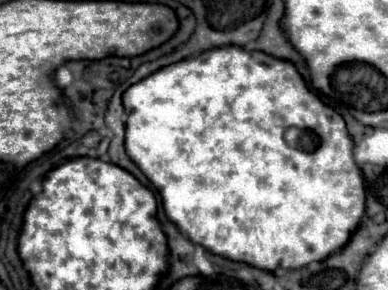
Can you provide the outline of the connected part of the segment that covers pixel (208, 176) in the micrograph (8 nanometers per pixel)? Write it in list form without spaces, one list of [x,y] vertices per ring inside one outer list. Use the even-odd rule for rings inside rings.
[[[238,45],[228,47],[216,47],[200,53],[198,57],[188,57],[178,63],[166,65],[142,81],[130,85],[122,93],[122,105],[126,111],[126,137],[124,147],[128,157],[140,167],[140,171],[152,181],[152,185],[162,191],[162,207],[166,217],[184,233],[192,243],[202,245],[204,249],[222,255],[230,261],[242,261],[258,269],[274,271],[276,267],[284,269],[298,269],[314,261],[322,261],[324,257],[332,255],[334,251],[340,251],[350,235],[356,231],[362,215],[364,215],[364,181],[360,177],[360,167],[352,161],[352,139],[348,137],[344,119],[330,109],[328,105],[322,105],[322,101],[306,87],[304,79],[296,71],[296,67],[288,61],[280,61],[268,53],[262,51],[246,51]],[[288,127],[308,129],[314,131],[320,145],[314,151],[306,151],[304,155],[298,153],[294,147],[286,145],[284,131]]]

